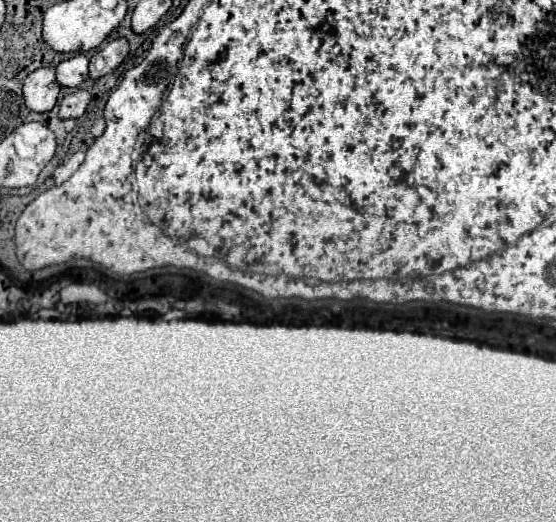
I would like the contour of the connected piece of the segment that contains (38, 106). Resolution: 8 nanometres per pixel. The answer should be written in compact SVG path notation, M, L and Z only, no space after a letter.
M41 67L27 75L23 81L23 99L29 111L45 113L51 111L57 103L61 85L57 83L53 67Z

